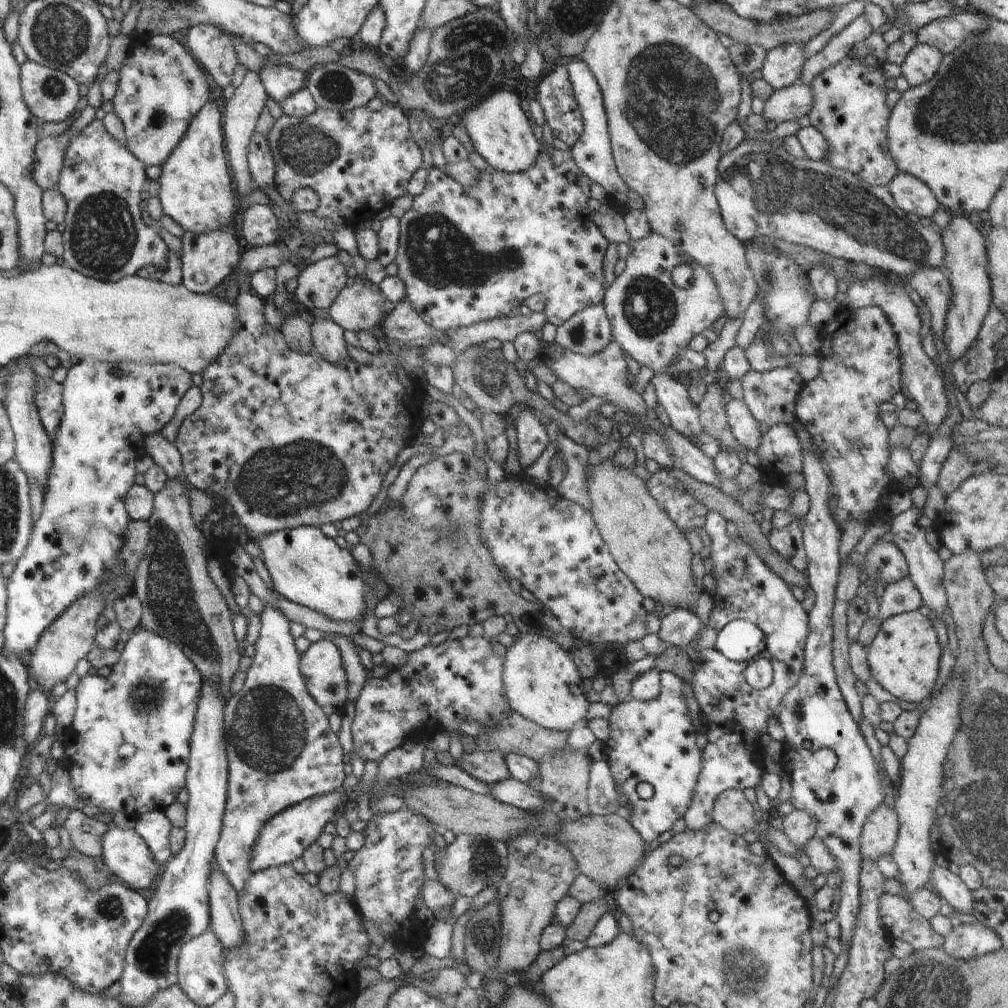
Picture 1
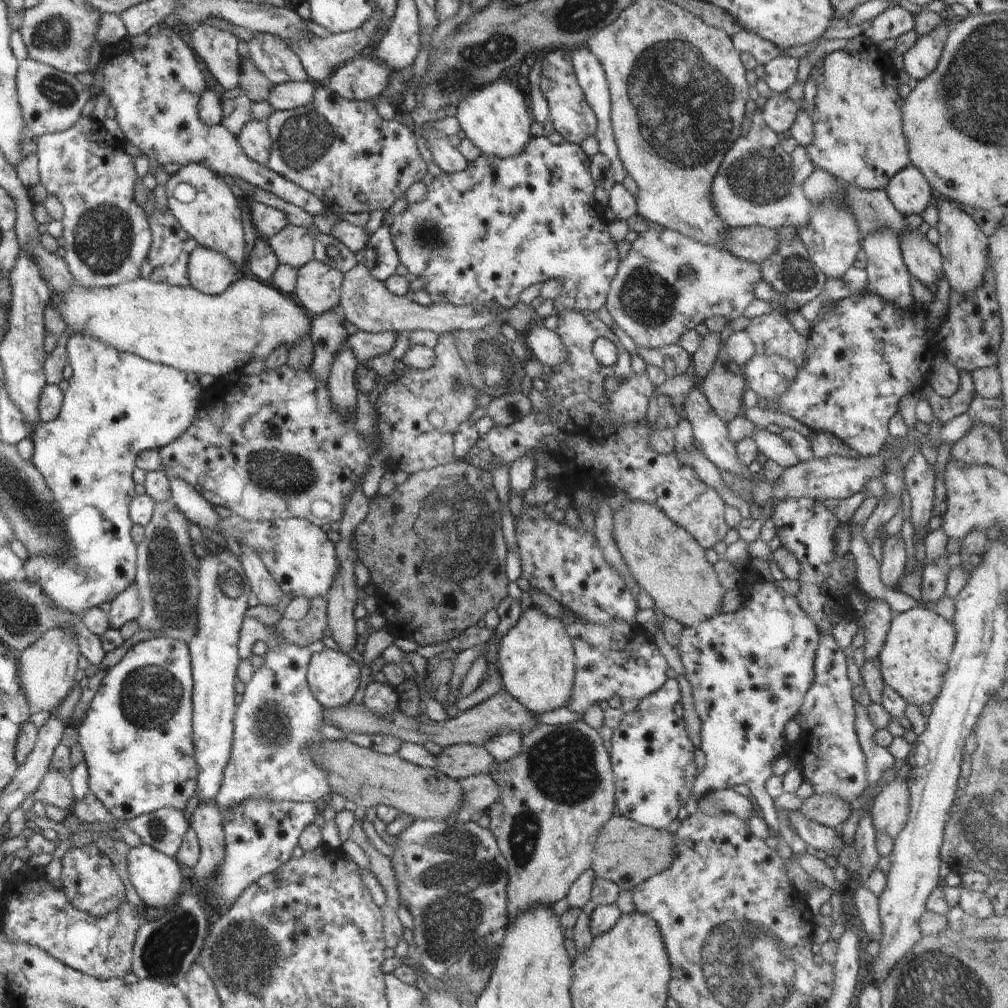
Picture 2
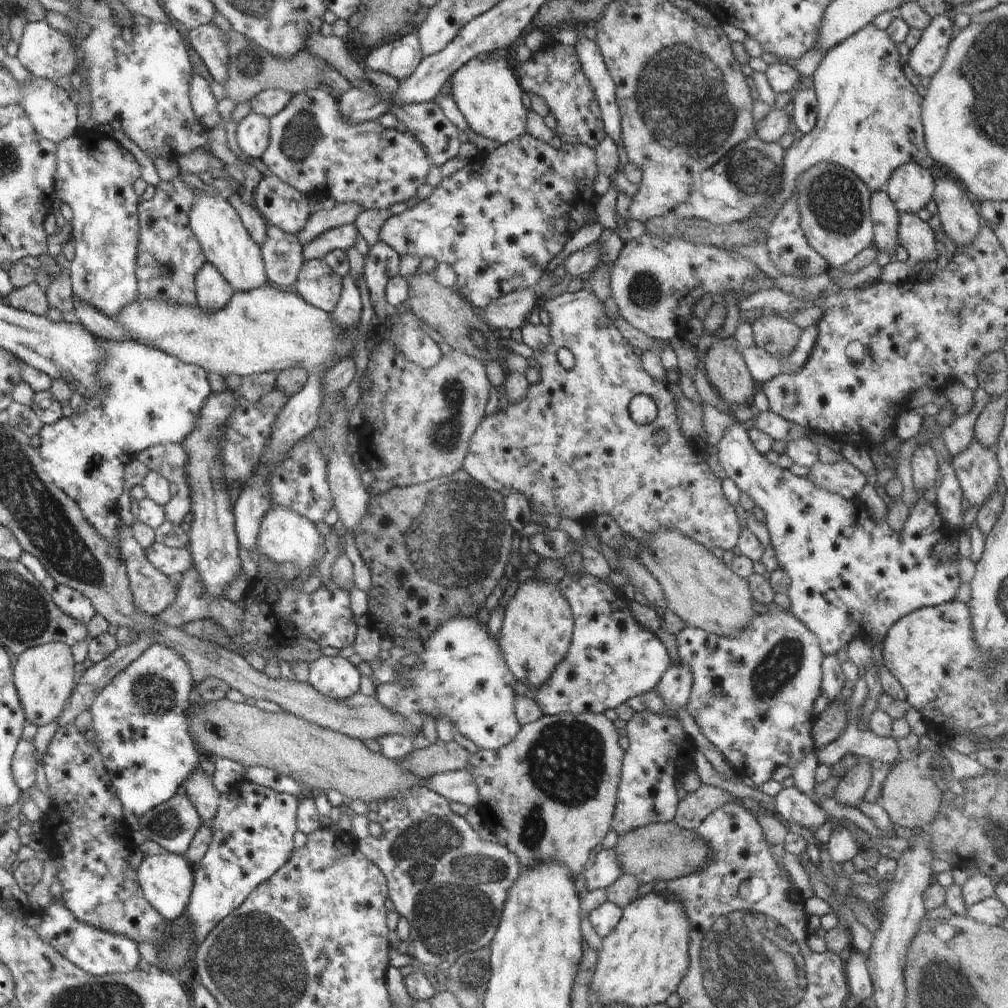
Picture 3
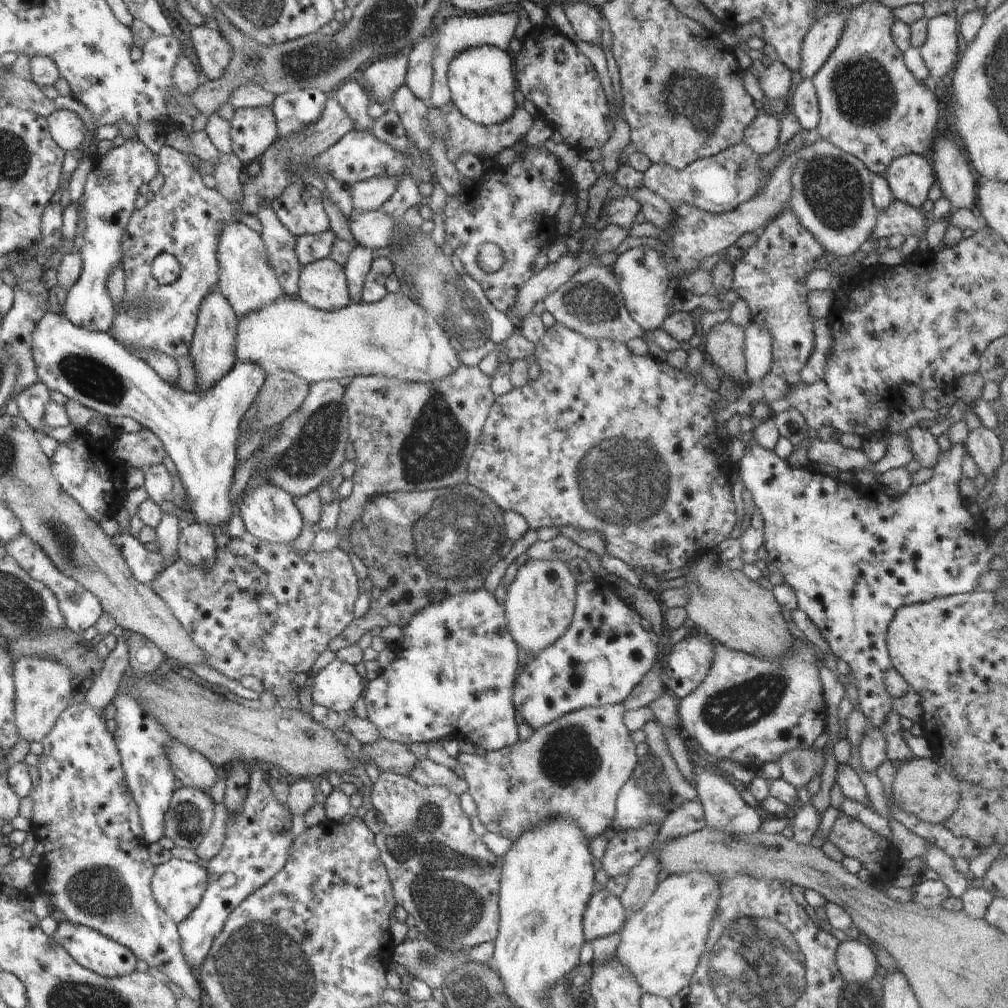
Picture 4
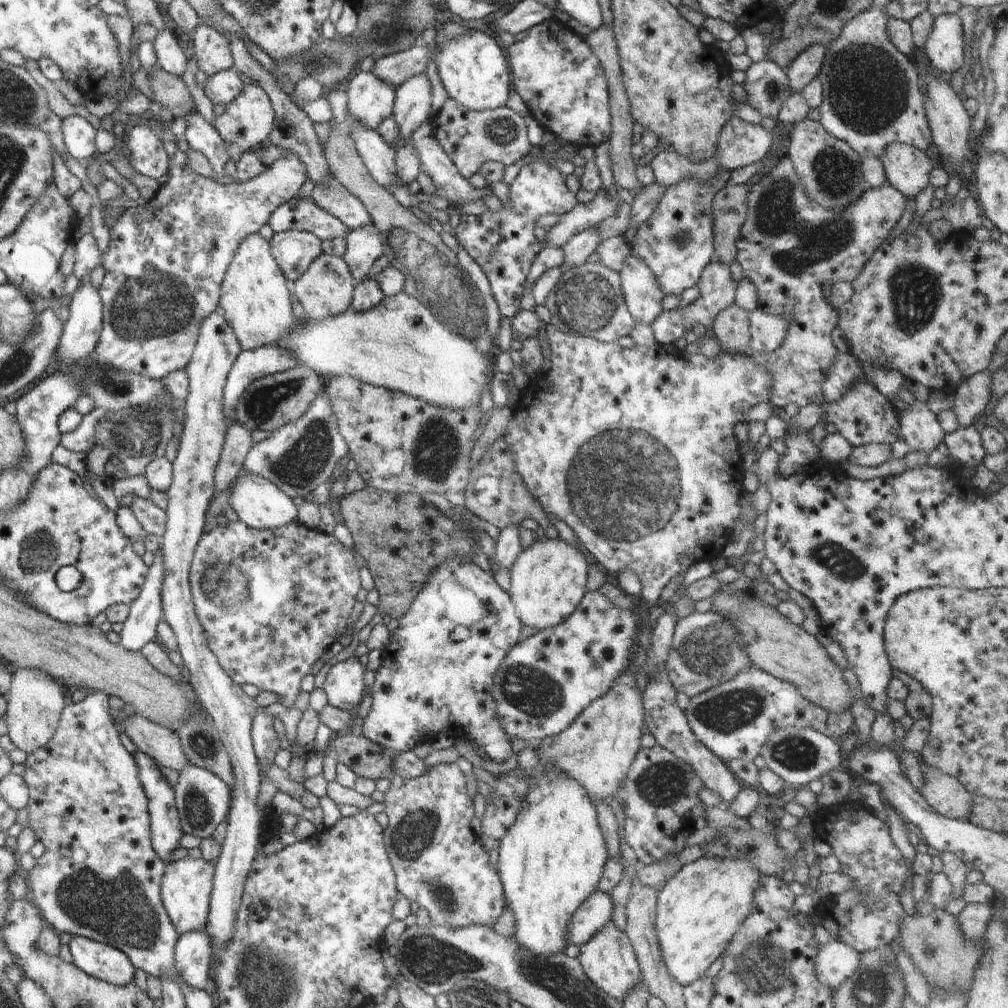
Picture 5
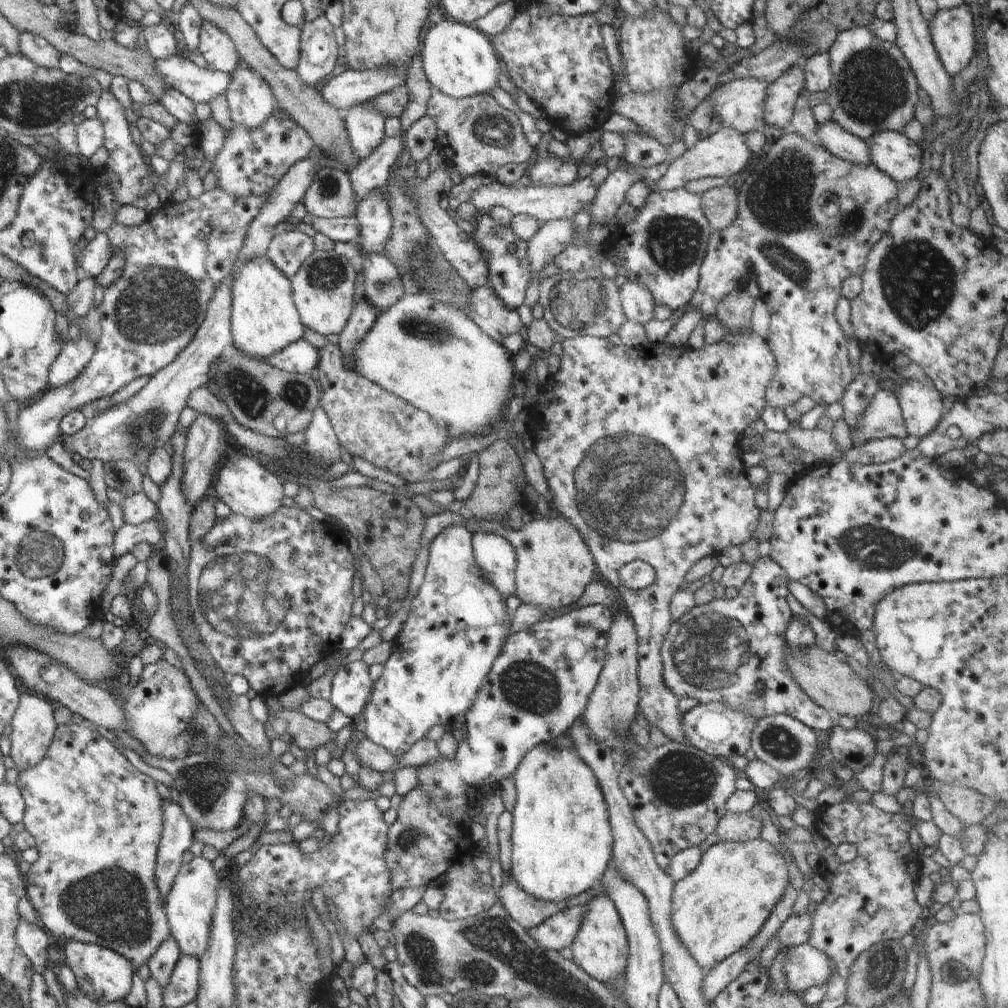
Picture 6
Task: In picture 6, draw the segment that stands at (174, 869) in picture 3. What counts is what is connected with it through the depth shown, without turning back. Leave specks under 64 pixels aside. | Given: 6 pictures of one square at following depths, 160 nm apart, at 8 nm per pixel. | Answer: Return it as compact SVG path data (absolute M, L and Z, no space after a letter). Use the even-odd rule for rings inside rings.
M202 856L194 857L190 863L180 867L164 903L171 935L176 939L182 955L190 955L199 960L207 949L219 885L220 879L212 863Z

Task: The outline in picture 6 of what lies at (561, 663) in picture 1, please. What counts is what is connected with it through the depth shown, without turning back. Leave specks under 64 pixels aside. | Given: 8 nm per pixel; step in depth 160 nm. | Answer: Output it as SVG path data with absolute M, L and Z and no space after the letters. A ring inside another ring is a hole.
M564 517L533 519L527 524L524 523L522 528L518 529L518 532L502 528L500 534L511 542L515 550L517 562L515 594L522 603L536 604L536 606L555 609L562 606L570 606L584 594L585 588L598 576L594 574L594 569L596 568L595 560L588 545L584 542L582 533Z

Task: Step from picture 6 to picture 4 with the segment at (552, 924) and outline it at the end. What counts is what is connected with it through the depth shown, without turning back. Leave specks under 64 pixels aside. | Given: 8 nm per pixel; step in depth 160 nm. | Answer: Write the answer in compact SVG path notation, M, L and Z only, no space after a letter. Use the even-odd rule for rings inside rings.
M597 890L588 902L584 921L586 941L603 938L619 932L625 922L625 912L618 897L608 890Z

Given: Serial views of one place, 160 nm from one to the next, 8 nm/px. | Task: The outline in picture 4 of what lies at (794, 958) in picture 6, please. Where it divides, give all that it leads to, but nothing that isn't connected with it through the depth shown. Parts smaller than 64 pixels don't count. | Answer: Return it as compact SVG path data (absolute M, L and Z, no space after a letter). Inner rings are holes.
M847 939L839 944L836 966L845 983L853 983L857 988L864 987L880 968L873 945L864 945L858 939Z

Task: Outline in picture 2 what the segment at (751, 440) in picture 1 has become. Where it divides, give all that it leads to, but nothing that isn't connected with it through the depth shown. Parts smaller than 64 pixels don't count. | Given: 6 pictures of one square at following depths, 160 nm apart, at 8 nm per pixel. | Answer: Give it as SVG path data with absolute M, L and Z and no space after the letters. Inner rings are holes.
M756 425L751 439L756 444L758 452L761 452L768 460L776 462L785 469L798 465L800 462L796 452L780 435L770 434L766 429L764 430L764 428Z

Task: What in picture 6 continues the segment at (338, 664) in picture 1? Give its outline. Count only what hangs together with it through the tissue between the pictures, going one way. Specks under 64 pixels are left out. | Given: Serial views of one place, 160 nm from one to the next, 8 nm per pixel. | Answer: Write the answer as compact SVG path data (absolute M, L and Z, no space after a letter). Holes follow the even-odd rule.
M362 660L350 662L335 673L330 684L329 701L335 710L354 720L361 717L372 692L374 682L370 679L368 667Z

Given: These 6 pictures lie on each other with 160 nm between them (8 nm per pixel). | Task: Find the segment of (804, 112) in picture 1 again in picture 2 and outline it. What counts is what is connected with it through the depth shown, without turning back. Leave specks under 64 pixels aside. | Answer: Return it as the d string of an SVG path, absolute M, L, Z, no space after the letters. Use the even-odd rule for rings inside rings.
M774 92L771 98L766 100L762 111L762 117L766 125L778 136L786 136L794 125L796 116L800 110L797 102L792 101L786 93Z

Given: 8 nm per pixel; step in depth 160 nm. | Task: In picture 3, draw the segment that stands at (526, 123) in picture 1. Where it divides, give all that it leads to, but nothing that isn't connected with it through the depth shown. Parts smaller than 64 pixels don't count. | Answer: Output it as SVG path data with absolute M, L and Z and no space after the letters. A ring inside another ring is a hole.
M475 57L470 60L450 78L450 94L452 94L451 98L464 116L468 127L476 134L494 140L500 145L514 142L514 140L518 140L524 134L527 134L525 125L528 111L525 109L524 104L522 104L523 90L520 87L517 76L514 76L505 59L478 59Z

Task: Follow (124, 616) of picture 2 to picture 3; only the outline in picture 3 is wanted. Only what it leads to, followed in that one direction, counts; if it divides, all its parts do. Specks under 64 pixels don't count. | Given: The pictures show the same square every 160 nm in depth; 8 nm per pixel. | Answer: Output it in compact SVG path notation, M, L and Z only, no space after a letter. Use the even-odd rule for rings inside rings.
M120 522L120 530L118 530L118 538L120 538L120 553L124 567L126 568L128 582L130 582L130 592L134 598L134 606L140 614L148 614L154 616L165 612L168 606L172 606L176 602L176 592L178 592L179 584L176 584L172 577L159 572L144 555L144 551L134 540L132 536L132 527L126 522Z

